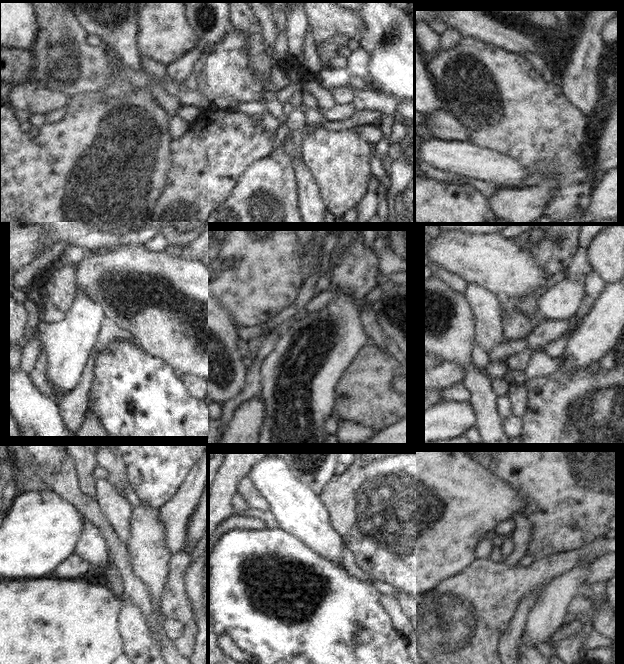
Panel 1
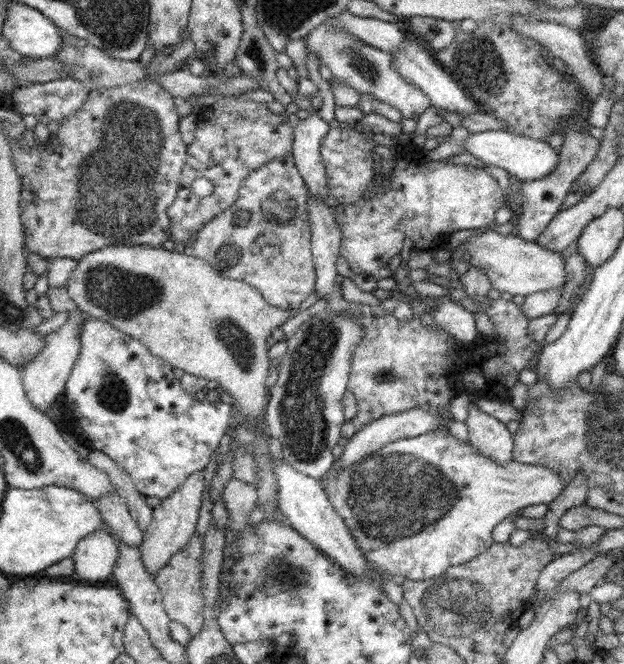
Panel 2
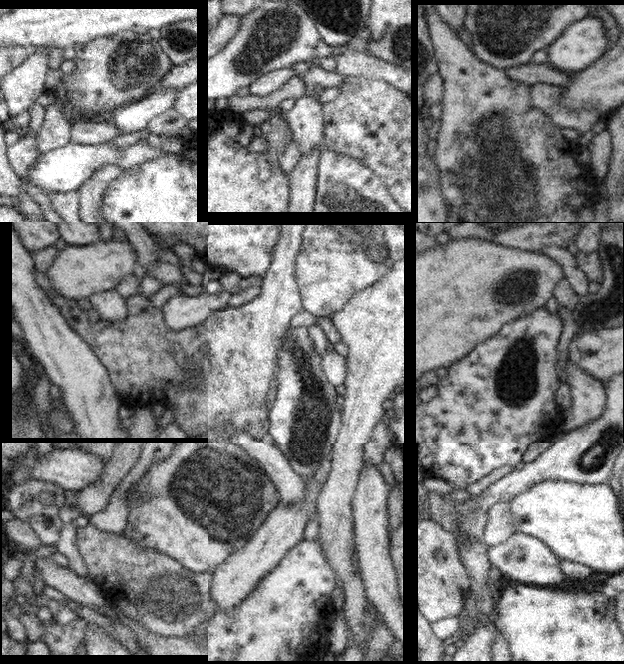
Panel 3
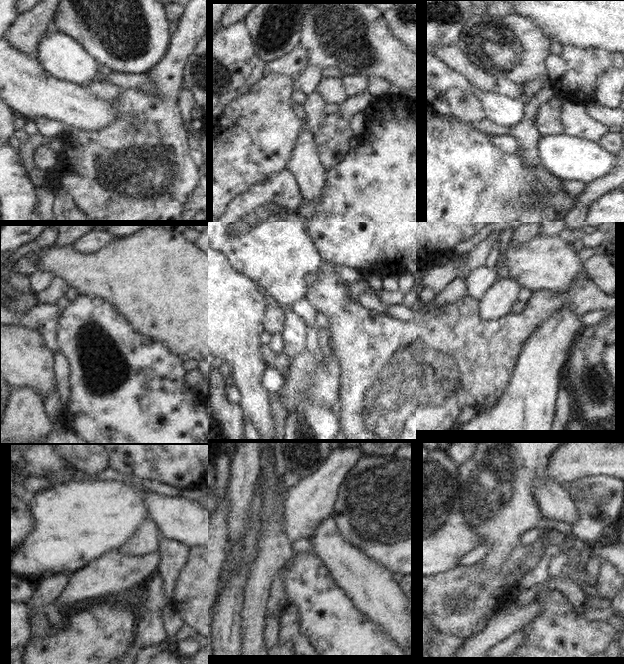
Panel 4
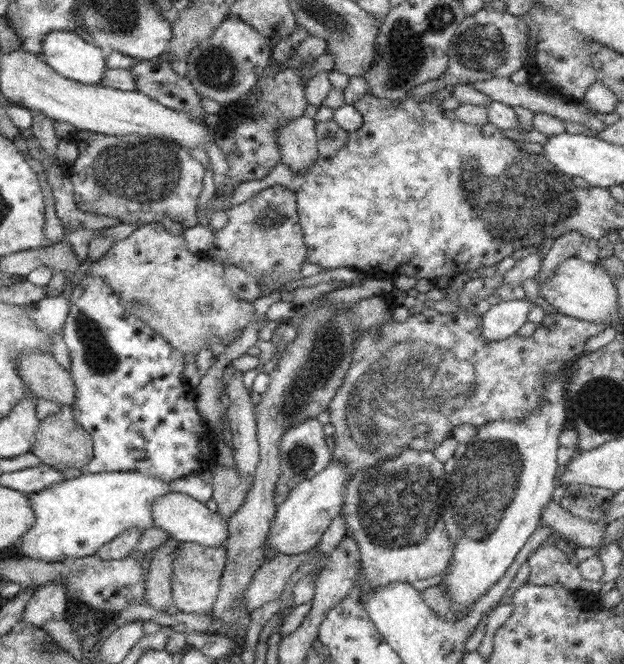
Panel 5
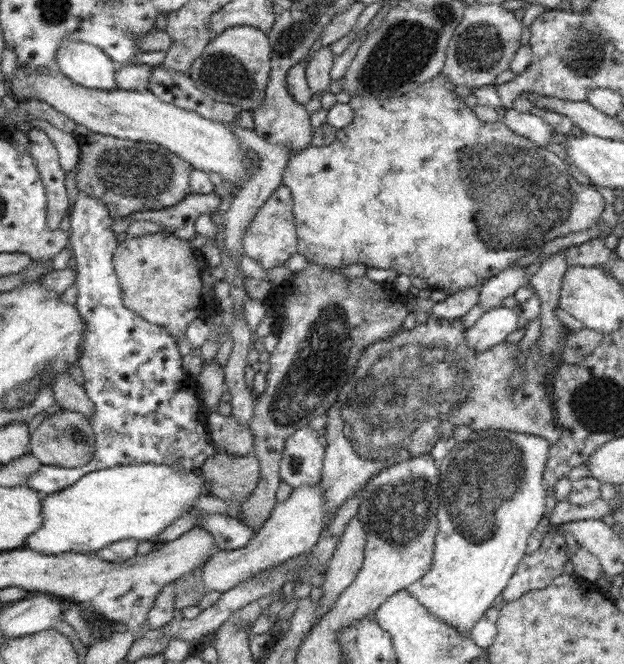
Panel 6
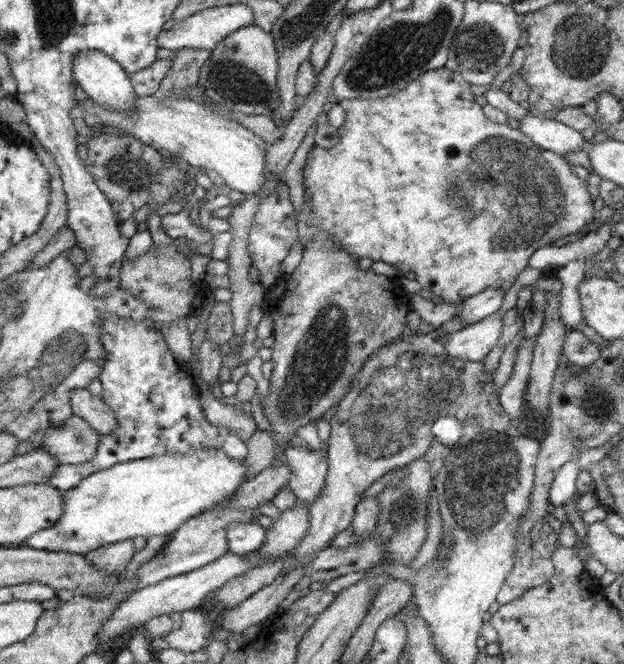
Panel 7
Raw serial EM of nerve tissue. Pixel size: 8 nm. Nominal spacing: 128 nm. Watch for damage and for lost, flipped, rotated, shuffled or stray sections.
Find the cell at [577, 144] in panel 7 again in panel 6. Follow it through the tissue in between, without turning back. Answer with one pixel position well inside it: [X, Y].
[527, 125]

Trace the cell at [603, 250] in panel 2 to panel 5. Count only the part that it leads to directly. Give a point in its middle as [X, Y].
[415, 193]

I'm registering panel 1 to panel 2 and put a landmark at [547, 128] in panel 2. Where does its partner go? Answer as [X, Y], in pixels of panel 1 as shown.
[537, 142]

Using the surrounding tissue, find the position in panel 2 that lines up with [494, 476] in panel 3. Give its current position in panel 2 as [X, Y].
[130, 480]

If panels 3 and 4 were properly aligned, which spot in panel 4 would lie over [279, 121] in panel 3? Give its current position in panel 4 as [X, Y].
[340, 127]

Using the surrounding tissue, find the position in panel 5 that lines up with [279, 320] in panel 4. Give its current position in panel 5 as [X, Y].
[276, 327]

